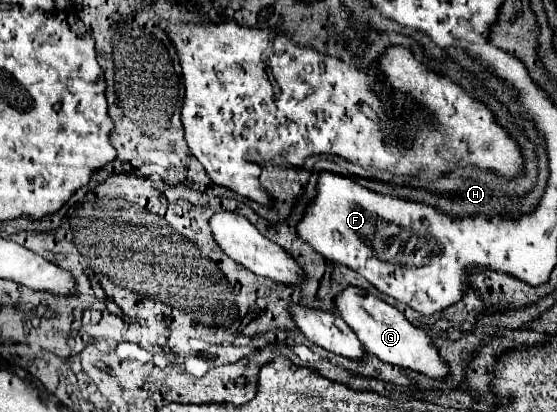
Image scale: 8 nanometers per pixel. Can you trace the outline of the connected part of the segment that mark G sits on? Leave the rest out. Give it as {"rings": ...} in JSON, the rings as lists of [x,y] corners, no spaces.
{"rings":[[[348,287],[336,297],[336,311],[348,323],[348,327],[356,333],[356,337],[366,347],[366,351],[376,355],[380,361],[406,367],[430,379],[444,379],[450,373],[450,367],[440,357],[440,351],[434,345],[434,339],[426,331],[414,327],[396,307],[388,305],[386,301],[374,295],[360,293],[356,287]]]}

